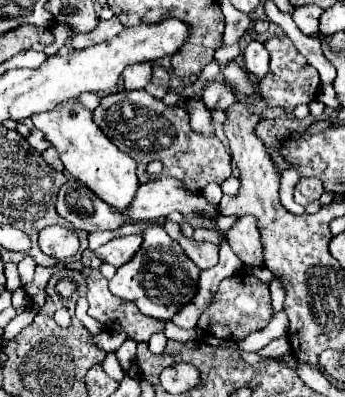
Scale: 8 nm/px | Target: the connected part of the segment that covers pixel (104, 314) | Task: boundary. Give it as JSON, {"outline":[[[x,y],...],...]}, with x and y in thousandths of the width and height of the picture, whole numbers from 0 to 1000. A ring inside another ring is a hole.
{"outline":[[[243,675],[249,720],[255,720],[255,791],[301,816],[319,836],[365,836],[371,851],[394,861],[429,861],[429,851],[452,836],[475,831],[470,806],[446,806],[429,796],[412,796],[388,766],[365,756],[342,756],[313,730],[307,700],[267,675]]]}

